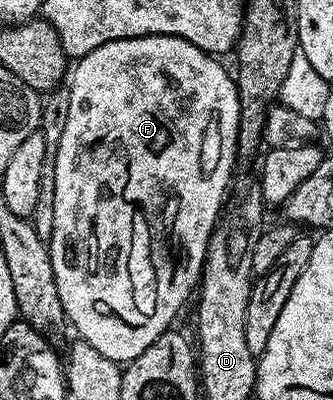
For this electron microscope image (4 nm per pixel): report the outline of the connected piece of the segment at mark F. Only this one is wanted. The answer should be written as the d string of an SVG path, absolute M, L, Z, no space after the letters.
M137 36L104 42L88 54L77 57L75 66L68 76L71 94L68 122L61 135L59 152L56 154L56 186L54 187L54 213L52 214L52 234L48 241L52 258L52 274L56 274L56 290L60 294L62 308L66 311L66 320L74 323L77 335L87 340L104 358L119 362L129 362L160 334L171 327L178 311L186 304L190 295L195 295L200 284L202 265L206 262L206 247L214 233L218 217L227 199L226 187L230 184L230 175L236 171L238 154L238 127L240 126L240 98L235 77L226 73L221 59L192 46L184 38L175 36Z

